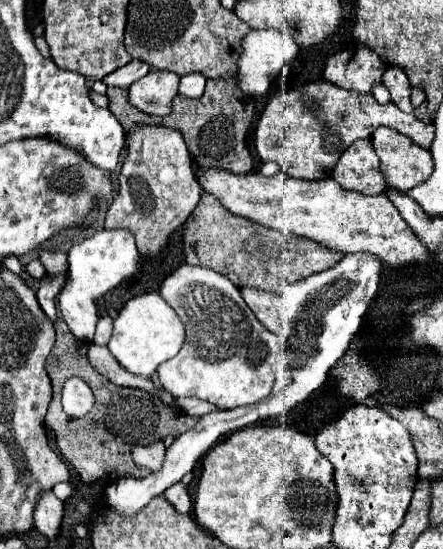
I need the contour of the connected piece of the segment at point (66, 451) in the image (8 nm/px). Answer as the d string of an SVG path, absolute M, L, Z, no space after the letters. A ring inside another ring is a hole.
M62 318L54 322L54 328L56 328L56 344L52 348L50 358L60 358L62 366L46 366L46 372L52 380L52 390L54 390L52 402L46 414L46 426L52 428L52 432L56 434L56 446L60 454L76 468L80 478L88 484L96 480L114 482L114 480L128 478L128 476L130 478L148 476L148 470L142 470L132 462L130 458L132 446L154 444L170 434L180 436L182 432L190 430L194 422L198 422L198 418L170 410L156 394L150 394L138 388L122 388L122 386L112 384L108 378L104 378L90 366L86 358L86 342L74 338L74 334L70 334ZM72 376L84 378L88 386L94 390L94 398L96 398L92 412L78 420L76 418L68 420L60 404L62 384Z

